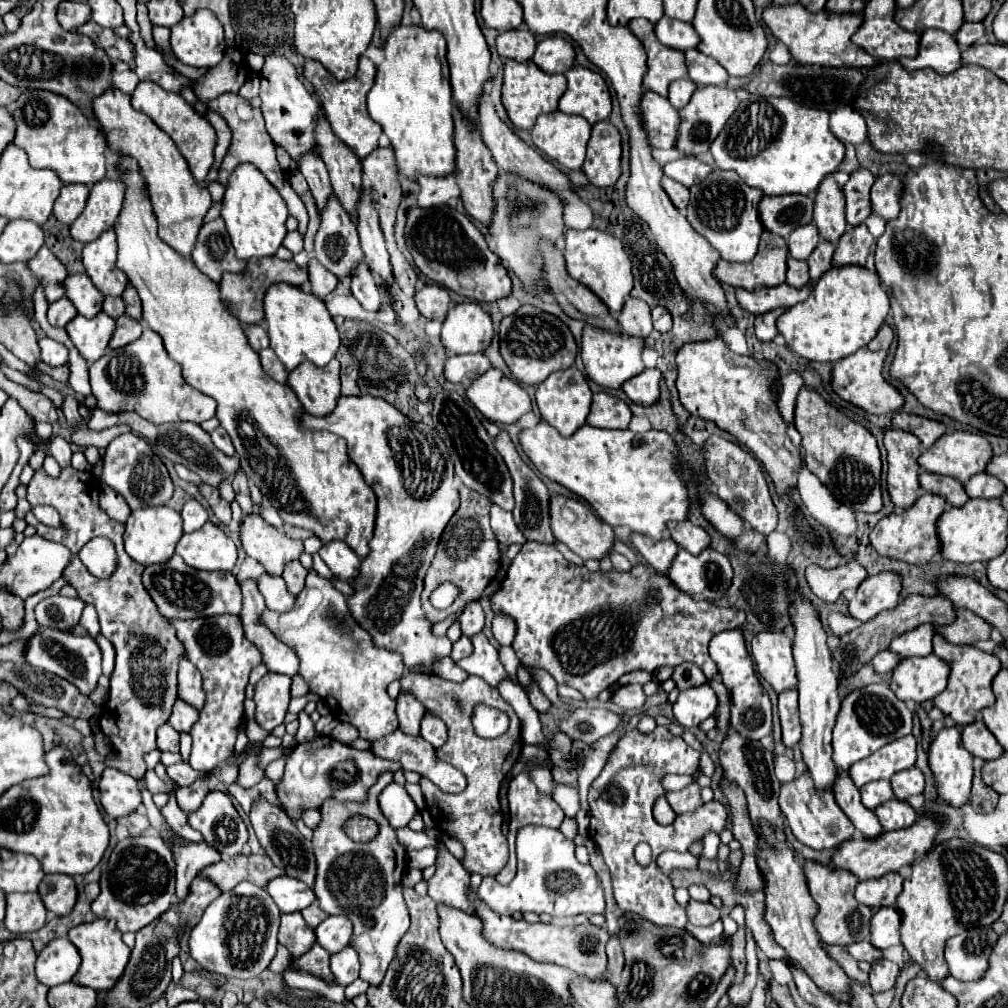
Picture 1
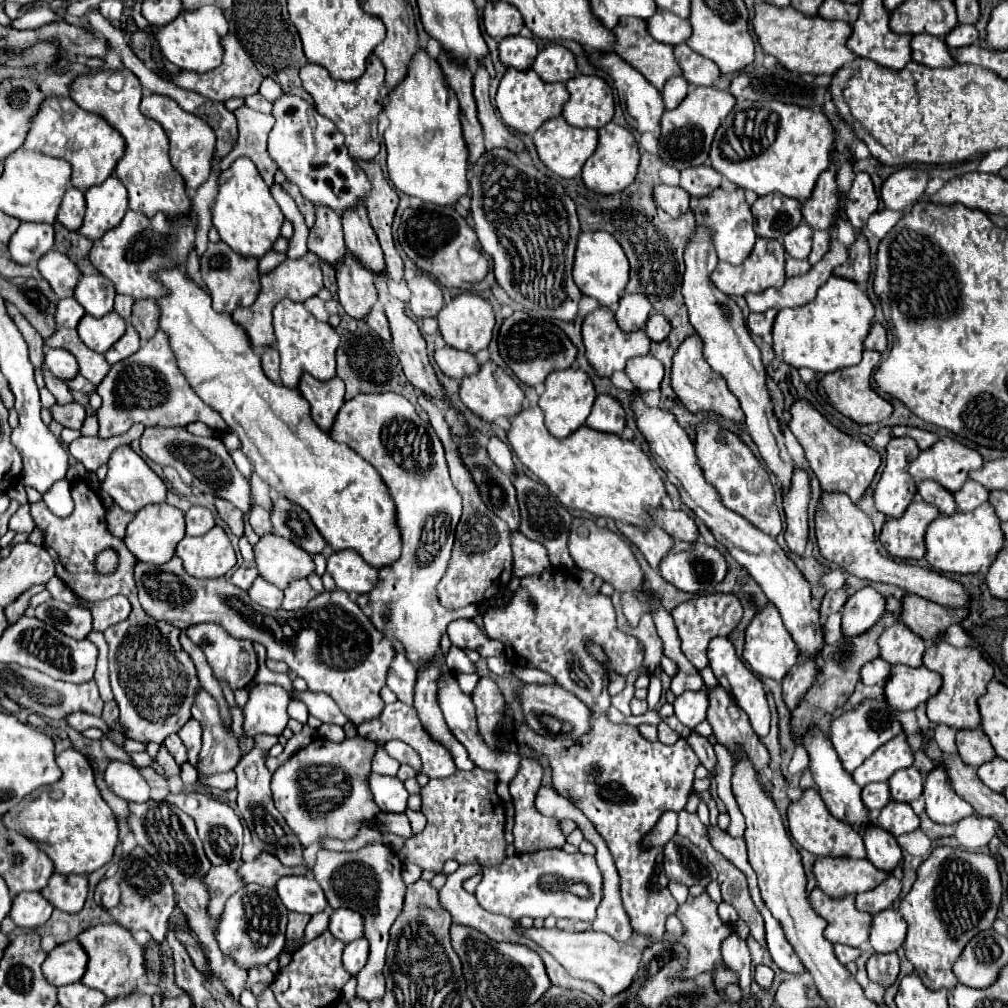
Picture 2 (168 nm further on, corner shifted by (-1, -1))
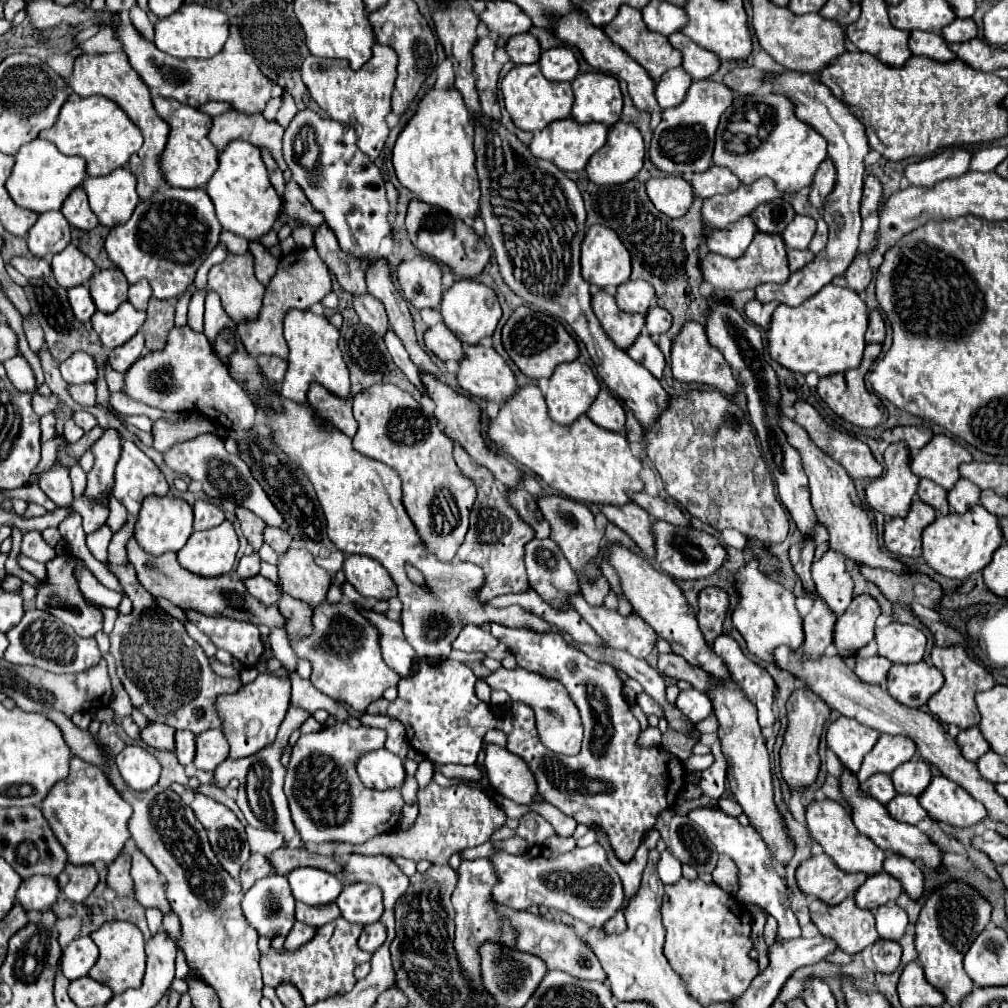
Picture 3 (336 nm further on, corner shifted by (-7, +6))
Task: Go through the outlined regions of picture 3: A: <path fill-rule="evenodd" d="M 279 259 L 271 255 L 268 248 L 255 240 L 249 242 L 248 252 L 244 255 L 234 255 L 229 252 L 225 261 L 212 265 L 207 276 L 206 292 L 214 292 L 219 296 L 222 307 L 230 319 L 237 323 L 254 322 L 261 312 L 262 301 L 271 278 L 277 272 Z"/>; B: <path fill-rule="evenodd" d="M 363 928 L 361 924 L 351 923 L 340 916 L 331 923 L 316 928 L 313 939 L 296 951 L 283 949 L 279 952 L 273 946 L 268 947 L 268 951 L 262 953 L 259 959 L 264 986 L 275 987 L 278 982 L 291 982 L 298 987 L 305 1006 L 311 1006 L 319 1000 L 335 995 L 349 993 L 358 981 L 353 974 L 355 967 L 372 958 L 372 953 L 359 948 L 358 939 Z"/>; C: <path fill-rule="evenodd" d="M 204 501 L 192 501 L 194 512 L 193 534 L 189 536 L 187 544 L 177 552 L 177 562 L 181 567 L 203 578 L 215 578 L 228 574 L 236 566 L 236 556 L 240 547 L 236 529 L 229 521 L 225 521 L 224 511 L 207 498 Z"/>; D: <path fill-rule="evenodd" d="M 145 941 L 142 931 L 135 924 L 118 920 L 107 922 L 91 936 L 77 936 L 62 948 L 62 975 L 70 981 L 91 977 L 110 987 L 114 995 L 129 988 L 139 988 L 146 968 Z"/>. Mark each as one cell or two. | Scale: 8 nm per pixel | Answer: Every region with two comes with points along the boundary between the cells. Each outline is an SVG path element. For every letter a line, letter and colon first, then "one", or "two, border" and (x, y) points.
A: two, border (248, 252), (253, 257), (254, 275), (265, 286)
B: one
C: two, border (224, 520), (216, 526), (194, 531)
D: two, border (90, 936), (99, 953), (97, 960), (89, 969), (88, 975)

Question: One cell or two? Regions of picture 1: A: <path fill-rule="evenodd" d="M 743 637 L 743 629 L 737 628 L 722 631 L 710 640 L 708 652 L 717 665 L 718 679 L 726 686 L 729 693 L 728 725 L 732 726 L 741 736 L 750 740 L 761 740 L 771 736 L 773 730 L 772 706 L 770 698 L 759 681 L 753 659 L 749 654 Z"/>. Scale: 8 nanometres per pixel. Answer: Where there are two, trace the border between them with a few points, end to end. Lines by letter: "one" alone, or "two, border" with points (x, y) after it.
A: one

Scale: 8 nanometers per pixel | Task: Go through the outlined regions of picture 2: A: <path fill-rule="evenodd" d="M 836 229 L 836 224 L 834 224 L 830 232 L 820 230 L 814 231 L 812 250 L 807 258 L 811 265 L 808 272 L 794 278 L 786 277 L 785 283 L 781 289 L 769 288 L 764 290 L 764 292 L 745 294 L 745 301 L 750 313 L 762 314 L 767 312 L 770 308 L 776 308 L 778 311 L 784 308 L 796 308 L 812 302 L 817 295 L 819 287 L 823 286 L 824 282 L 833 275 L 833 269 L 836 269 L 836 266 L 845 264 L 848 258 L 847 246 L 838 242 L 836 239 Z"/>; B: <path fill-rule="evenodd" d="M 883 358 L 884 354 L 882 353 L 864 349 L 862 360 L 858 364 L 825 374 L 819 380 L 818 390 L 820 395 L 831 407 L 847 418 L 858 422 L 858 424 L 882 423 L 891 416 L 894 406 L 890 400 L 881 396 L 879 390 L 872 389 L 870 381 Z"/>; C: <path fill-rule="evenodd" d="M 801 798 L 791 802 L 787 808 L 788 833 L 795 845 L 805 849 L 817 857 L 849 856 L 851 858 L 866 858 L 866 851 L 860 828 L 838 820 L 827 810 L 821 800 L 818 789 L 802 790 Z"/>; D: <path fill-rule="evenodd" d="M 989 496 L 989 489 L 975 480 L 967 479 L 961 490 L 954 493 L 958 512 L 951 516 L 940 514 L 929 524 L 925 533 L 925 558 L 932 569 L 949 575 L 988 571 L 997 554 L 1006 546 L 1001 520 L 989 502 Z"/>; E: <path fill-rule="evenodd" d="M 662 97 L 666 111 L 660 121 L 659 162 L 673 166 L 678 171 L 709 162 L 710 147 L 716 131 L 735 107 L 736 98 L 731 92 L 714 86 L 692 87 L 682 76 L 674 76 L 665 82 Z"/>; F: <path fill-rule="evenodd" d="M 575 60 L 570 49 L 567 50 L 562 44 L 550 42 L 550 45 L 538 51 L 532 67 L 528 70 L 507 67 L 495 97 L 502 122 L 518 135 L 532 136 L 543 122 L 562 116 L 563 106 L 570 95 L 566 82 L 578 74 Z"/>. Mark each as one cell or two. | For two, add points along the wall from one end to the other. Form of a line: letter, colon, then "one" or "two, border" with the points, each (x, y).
A: two, border (830, 232), (828, 251), (811, 267)
B: one
C: one
D: two, border (988, 502), (978, 505), (969, 511), (958, 511)
E: two, border (691, 86), (680, 102), (673, 109), (666, 111)
F: two, border (532, 67), (547, 82), (560, 81), (565, 83)

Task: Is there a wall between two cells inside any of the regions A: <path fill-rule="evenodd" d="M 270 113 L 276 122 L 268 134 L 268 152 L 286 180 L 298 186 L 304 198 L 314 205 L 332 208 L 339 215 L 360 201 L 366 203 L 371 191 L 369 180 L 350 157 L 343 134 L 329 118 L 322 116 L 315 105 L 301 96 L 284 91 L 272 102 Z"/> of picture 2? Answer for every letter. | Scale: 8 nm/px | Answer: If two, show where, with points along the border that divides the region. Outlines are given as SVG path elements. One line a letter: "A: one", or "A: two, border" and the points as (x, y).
A: one

